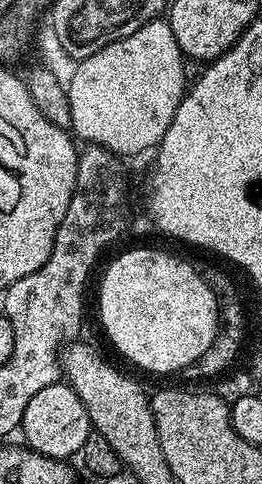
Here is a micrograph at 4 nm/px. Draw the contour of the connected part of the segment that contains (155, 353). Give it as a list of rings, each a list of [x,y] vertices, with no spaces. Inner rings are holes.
[[[158,248],[122,252],[107,266],[98,288],[98,316],[115,350],[146,372],[181,373],[212,346],[220,327],[218,297],[211,290],[209,279],[203,273],[201,276],[188,261]]]

